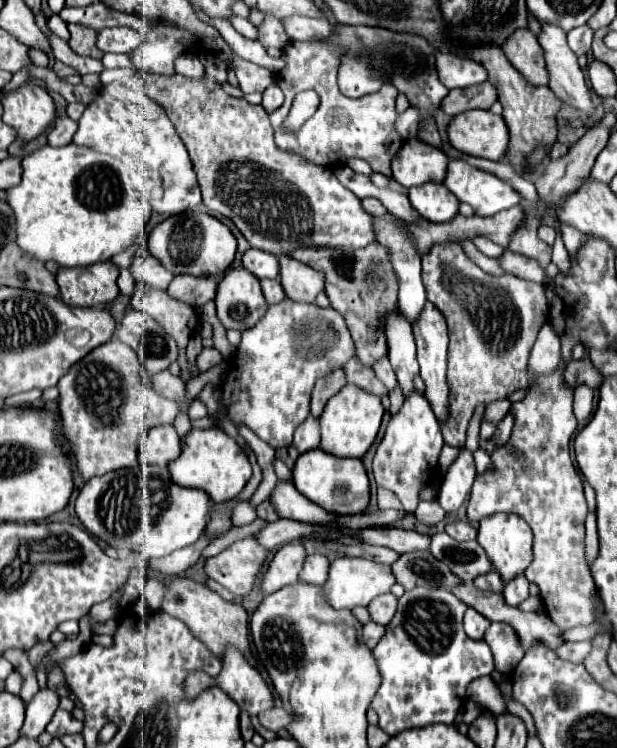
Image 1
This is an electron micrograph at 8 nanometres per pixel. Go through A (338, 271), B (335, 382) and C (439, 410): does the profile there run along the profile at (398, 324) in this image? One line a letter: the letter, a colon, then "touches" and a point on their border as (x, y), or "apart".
A: touches (385, 333)
B: apart
C: touches (416, 349)

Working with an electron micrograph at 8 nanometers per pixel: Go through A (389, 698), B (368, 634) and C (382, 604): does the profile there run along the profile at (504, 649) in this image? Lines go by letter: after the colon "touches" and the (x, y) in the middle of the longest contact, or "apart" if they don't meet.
A: touches (491, 654)
B: apart
C: apart

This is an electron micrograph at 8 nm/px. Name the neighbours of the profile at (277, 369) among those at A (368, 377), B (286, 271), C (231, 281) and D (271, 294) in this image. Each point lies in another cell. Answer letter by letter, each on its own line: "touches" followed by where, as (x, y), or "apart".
A: touches (348, 360)
B: touches (299, 301)
C: touches (258, 320)
D: touches (277, 302)

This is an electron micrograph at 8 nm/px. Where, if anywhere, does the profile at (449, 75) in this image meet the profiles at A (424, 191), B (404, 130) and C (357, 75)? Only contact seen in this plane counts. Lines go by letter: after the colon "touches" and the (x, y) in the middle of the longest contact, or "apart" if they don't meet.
A: apart
B: apart
C: touches (437, 72)

